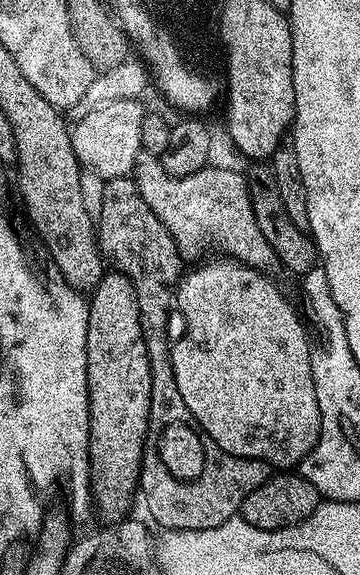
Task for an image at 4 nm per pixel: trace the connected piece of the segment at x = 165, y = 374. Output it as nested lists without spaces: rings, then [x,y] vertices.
[[[121,176],[115,180],[106,181],[104,186],[104,202],[100,206],[100,218],[96,222],[96,231],[98,233],[98,247],[102,249],[103,257],[107,261],[110,260],[115,269],[119,272],[125,272],[134,283],[134,289],[138,295],[138,309],[142,312],[144,321],[144,331],[146,333],[146,345],[148,346],[148,354],[150,355],[150,369],[152,370],[152,402],[150,403],[150,433],[146,436],[146,453],[142,455],[142,470],[140,473],[140,496],[146,499],[146,508],[150,511],[150,516],[159,524],[162,530],[204,530],[212,526],[220,526],[220,522],[228,522],[234,516],[239,515],[242,511],[242,503],[244,498],[248,498],[248,494],[252,494],[252,490],[256,490],[260,486],[264,486],[264,482],[269,480],[272,475],[271,465],[265,464],[263,460],[249,460],[243,456],[233,456],[224,450],[220,450],[220,446],[216,446],[216,442],[212,442],[212,438],[198,425],[196,418],[192,418],[192,414],[188,410],[188,406],[184,404],[184,398],[180,396],[180,390],[176,384],[172,362],[170,361],[171,341],[166,341],[166,311],[172,308],[172,290],[177,289],[179,280],[184,275],[184,267],[182,268],[183,253],[179,252],[176,242],[172,238],[172,234],[168,234],[168,230],[164,226],[164,222],[160,222],[160,218],[156,218],[156,214],[152,214],[152,210],[148,208],[148,202],[144,202],[144,198],[140,196],[140,190],[134,185],[130,176]]]

